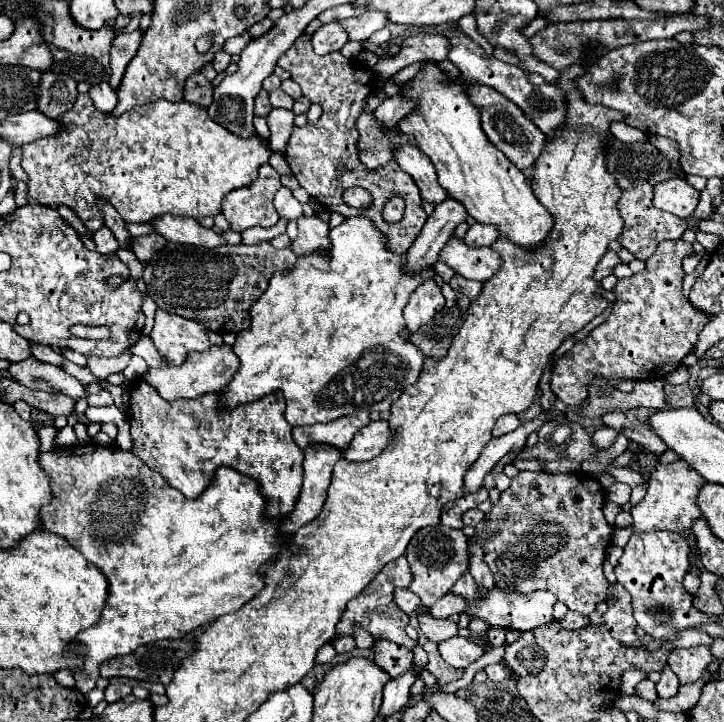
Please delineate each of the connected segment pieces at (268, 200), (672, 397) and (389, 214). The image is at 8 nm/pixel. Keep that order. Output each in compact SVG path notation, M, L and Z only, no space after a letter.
M263 163L259 167L259 177L243 189L235 189L223 199L223 215L231 223L233 231L245 231L249 227L273 227L279 215L273 207L273 195L281 187L279 173Z
M665 381L664 391L667 393L667 407L665 409L695 407L695 395L691 393L689 385L669 385Z
M393 197L387 201L385 209L383 209L383 219L387 223L397 223L403 219L403 213L405 213L405 203L403 203L403 197Z

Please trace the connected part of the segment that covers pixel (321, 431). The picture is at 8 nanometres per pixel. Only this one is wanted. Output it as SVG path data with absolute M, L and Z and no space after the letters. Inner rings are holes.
M354 411L341 419L335 419L333 423L317 423L311 427L295 427L293 437L301 449L305 449L309 443L329 443L333 447L339 447L341 451L347 449L353 435L367 423L367 415Z

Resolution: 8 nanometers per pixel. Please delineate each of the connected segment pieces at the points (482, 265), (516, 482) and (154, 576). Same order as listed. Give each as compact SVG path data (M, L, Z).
M451 237L443 247L439 261L447 263L457 275L465 279L485 283L501 269L501 255L495 253L491 247L471 249L463 243L463 239Z
M521 471L513 477L513 483L507 491L501 493L501 499L485 515L485 519L475 527L475 541L485 549L485 563L495 575L495 585L499 589L533 593L533 591L551 591L561 603L571 611L591 615L595 605L607 597L607 579L603 575L605 551L613 537L613 527L603 517L603 487L595 477L581 477L575 473L567 475L545 475Z
M87 443L87 445L73 445L73 447L63 447L63 449L53 449L53 451L47 451L47 453L41 453L39 455L39 465L41 469L49 475L51 479L51 493L53 493L53 499L49 505L43 505L41 511L39 511L39 525L43 531L53 531L55 535L63 537L69 541L69 545L73 545L77 551L81 551L85 555L87 561L91 561L93 565L97 565L105 579L109 581L109 597L105 599L105 607L101 611L101 617L99 617L99 623L95 623L95 627L89 627L89 629L83 629L77 637L75 637L75 643L79 645L85 645L87 651L85 651L85 663L83 663L83 669L79 671L73 671L75 675L75 681L77 681L77 689L81 693L89 693L97 679L99 679L99 665L103 661L109 661L113 657L123 657L123 655L129 655L131 651L135 651L137 647L141 645L149 645L149 643L155 643L159 639L179 639L179 637L185 637L189 631L193 631L195 627L201 627L213 619L219 619L221 615L227 615L227 613L235 613L239 611L239 607L243 607L249 599L253 599L261 589L263 589L263 579L259 577L257 569L267 563L267 561L273 561L275 555L287 547L287 539L285 541L279 541L279 533L275 531L279 525L279 521L271 521L271 519L265 519L263 517L263 511L265 511L265 499L263 495L259 493L259 485L253 483L253 479L237 473L235 469L231 467L219 467L217 473L215 473L215 479L211 481L211 485L207 487L207 491L203 491L203 495L199 499L187 499L181 491L175 491L161 475L155 475L151 477L151 469L139 459L135 457L133 453L129 451L123 451L119 449L117 445L109 445L109 447L101 447L97 443Z

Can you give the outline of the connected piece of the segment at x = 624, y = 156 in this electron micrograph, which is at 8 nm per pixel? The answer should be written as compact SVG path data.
M611 137L605 147L605 159L607 159L607 171L615 175L615 181L621 187L621 197L619 197L617 207L619 207L619 215L623 217L623 233L619 235L619 243L627 251L631 251L635 259L647 261L649 255L655 253L661 241L681 239L681 235L689 227L687 221L655 209L653 187L671 177L683 177L685 173L681 169L673 169L669 159L665 159L661 151L649 143L649 139L639 141L639 143L621 143L617 137Z

